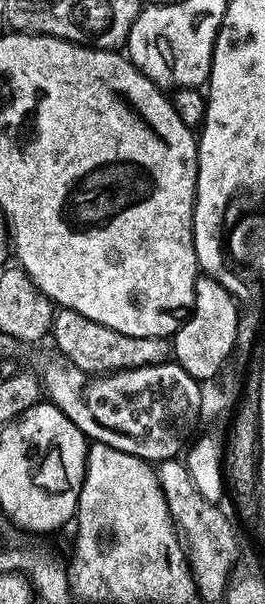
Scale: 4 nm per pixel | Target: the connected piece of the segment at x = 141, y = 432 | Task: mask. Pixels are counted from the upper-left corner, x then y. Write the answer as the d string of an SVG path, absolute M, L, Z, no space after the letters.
M59 356L41 373L41 386L51 405L65 412L65 416L69 416L69 420L73 420L73 424L77 424L77 428L91 442L109 444L109 448L117 452L129 452L129 456L144 458L152 464L161 463L167 458L179 458L189 439L196 433L195 426L200 425L199 382L174 360L158 362L156 366L116 370L114 374L96 376L86 374L81 368L68 362L66 357Z

